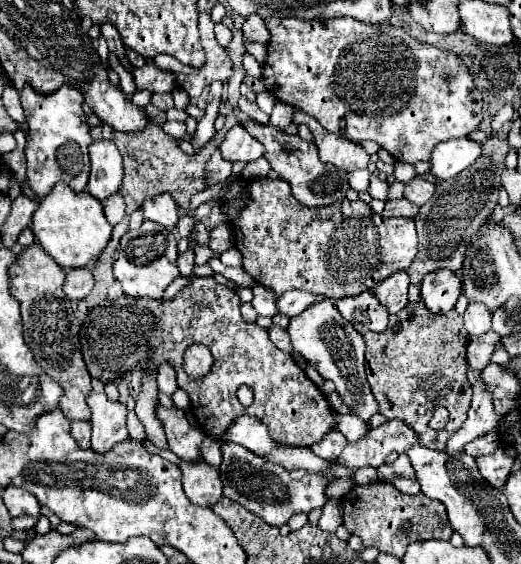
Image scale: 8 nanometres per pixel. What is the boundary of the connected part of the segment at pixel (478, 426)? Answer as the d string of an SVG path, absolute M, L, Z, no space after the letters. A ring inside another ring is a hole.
M467 368L467 380L473 386L473 400L471 400L467 420L447 440L447 446L445 446L447 454L461 452L467 442L471 442L475 438L481 438L489 432L495 432L495 428L499 424L499 416L495 414L495 410L491 410L491 394L483 390L483 384L479 382L479 374L481 372L475 372L471 368Z

